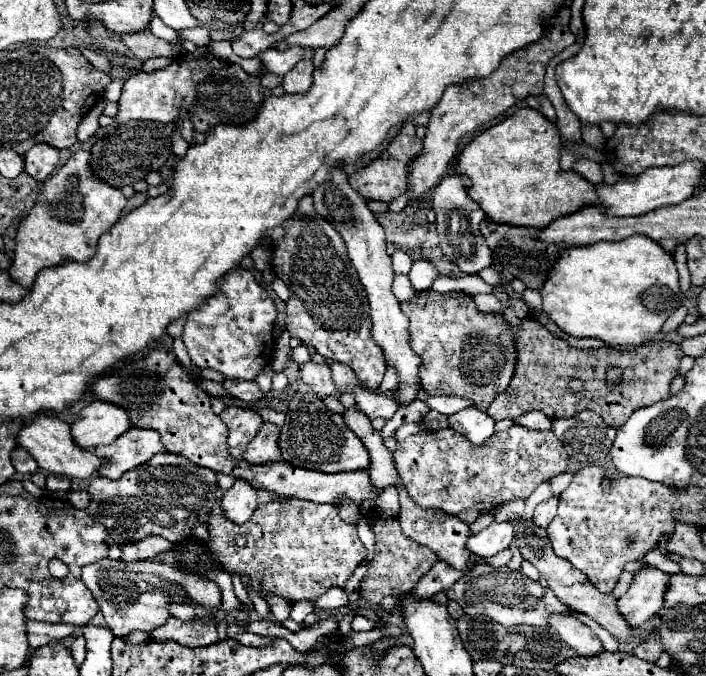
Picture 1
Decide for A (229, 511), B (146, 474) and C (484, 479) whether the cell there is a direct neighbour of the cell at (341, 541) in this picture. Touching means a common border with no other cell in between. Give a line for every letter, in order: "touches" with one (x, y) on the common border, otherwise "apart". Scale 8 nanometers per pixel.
A: touches (233, 521)
B: touches (211, 511)
C: apart

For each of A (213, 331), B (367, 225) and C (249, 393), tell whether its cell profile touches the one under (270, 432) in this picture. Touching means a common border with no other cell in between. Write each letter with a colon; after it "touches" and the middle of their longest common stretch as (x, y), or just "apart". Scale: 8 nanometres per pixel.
A: apart
B: apart
C: apart

